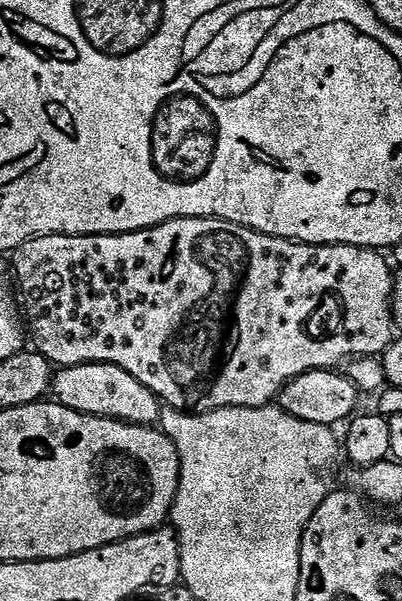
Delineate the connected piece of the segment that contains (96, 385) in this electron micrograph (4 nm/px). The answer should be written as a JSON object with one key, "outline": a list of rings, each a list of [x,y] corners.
{"outline":[[[78,364],[72,368],[59,368],[54,373],[50,391],[54,399],[69,410],[84,412],[87,416],[103,416],[106,420],[123,420],[127,424],[159,423],[161,401],[133,374],[112,364]]]}

